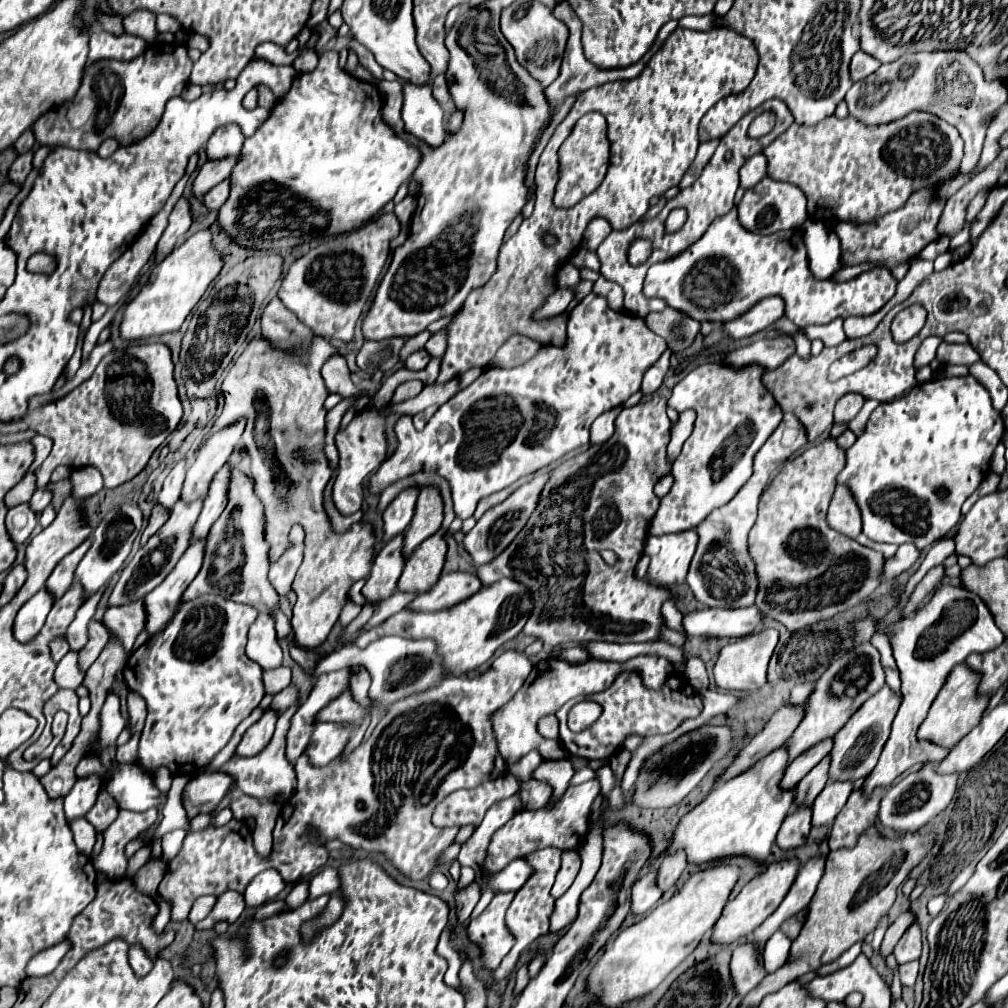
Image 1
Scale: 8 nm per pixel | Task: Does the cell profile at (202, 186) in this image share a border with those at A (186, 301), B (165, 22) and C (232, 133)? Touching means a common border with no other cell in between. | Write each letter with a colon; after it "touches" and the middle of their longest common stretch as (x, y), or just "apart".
A: apart
B: apart
C: touches (223, 157)

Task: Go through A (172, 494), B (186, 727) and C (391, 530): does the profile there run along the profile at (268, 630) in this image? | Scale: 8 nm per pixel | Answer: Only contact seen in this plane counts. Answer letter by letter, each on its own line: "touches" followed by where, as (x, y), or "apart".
A: apart
B: touches (246, 645)
C: apart

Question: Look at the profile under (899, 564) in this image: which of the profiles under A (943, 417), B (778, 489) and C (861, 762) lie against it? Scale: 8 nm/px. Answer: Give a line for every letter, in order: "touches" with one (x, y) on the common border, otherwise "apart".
A: touches (912, 543)
B: touches (883, 569)
C: apart

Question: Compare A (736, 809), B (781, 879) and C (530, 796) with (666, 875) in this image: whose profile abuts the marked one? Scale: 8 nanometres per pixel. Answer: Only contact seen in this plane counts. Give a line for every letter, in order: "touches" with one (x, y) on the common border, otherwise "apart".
A: touches (681, 852)
B: apart
C: apart

